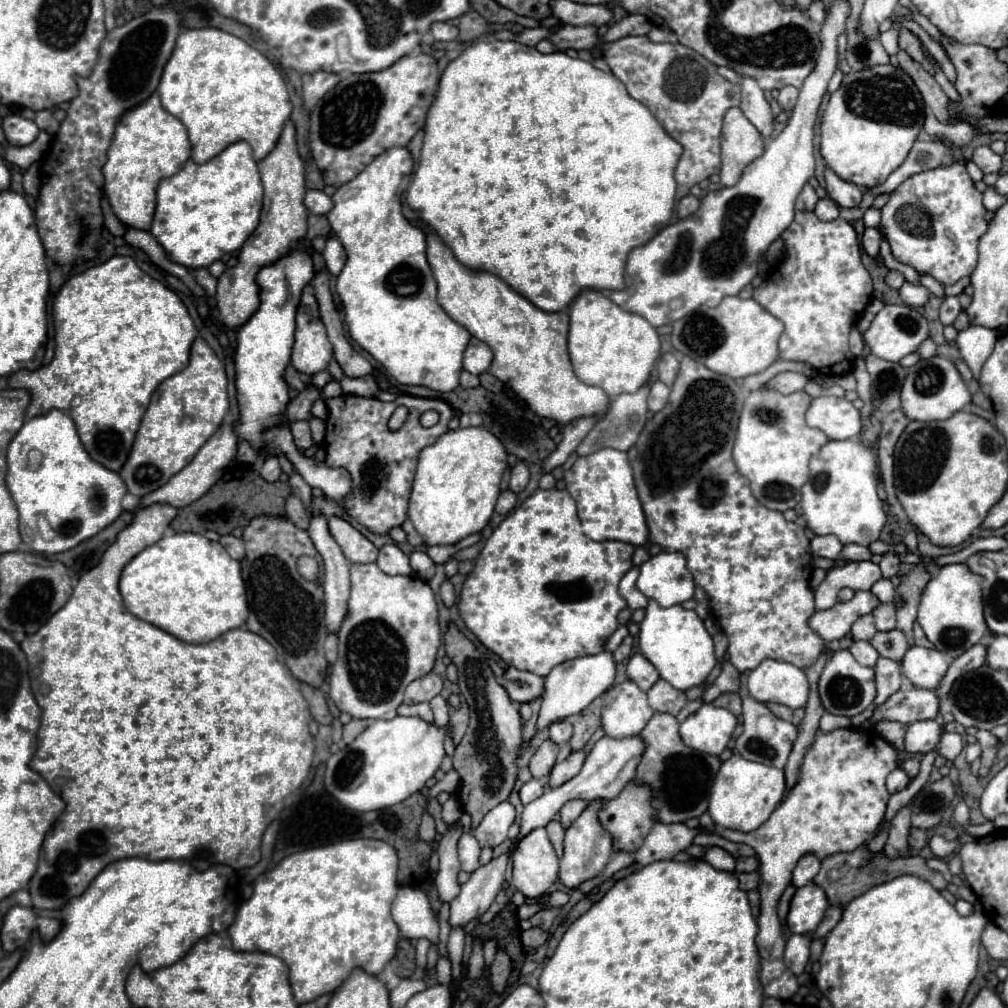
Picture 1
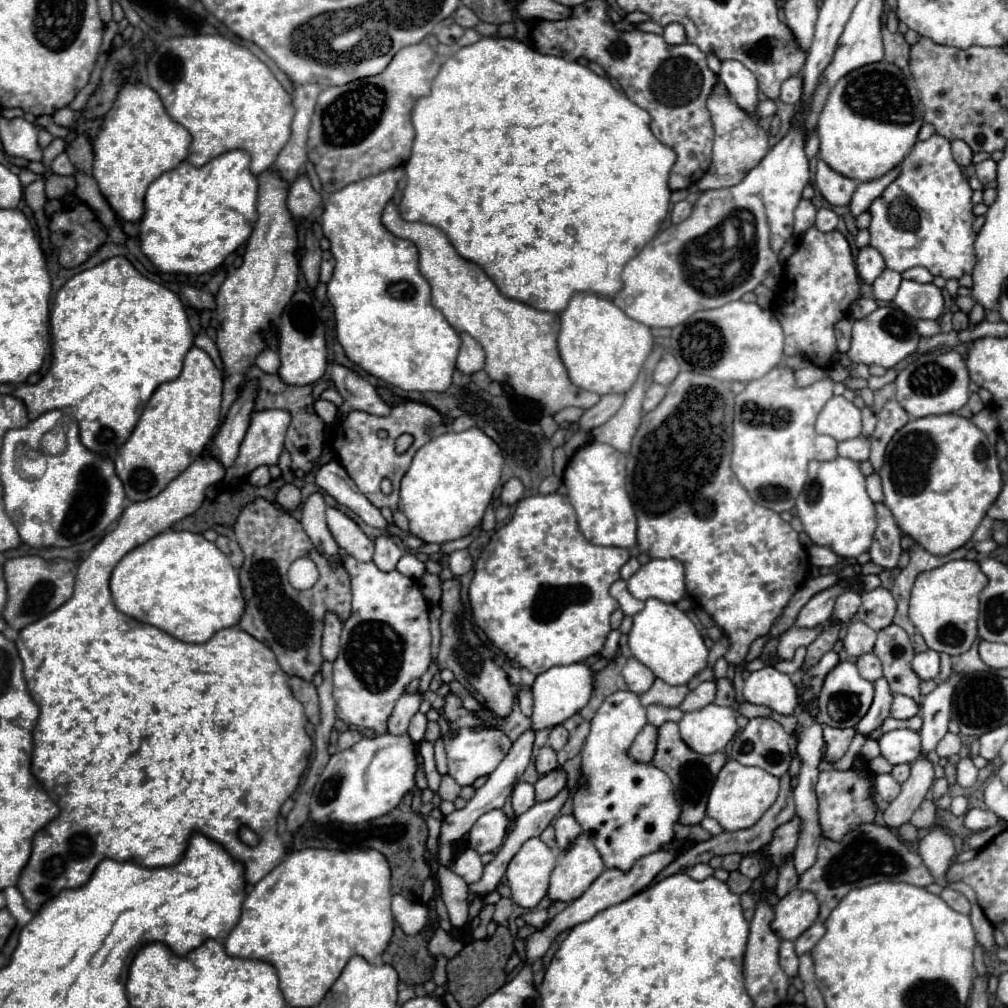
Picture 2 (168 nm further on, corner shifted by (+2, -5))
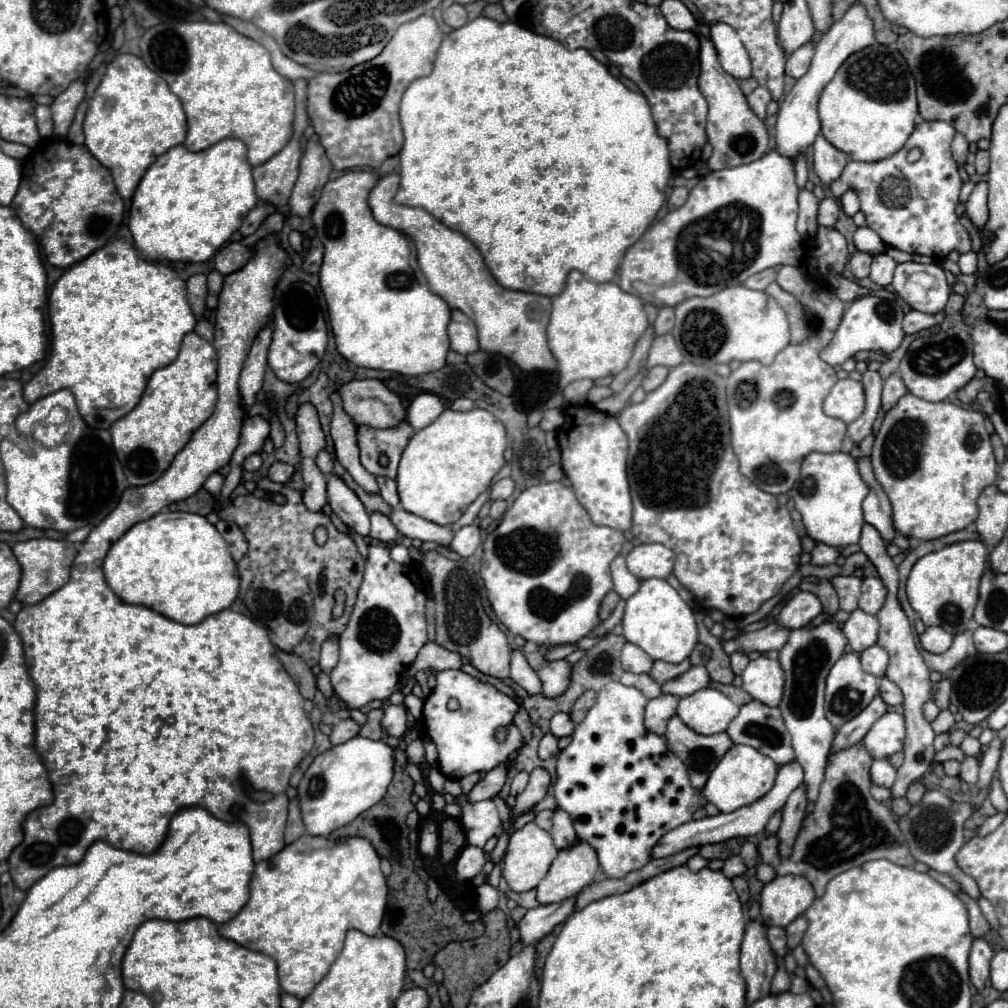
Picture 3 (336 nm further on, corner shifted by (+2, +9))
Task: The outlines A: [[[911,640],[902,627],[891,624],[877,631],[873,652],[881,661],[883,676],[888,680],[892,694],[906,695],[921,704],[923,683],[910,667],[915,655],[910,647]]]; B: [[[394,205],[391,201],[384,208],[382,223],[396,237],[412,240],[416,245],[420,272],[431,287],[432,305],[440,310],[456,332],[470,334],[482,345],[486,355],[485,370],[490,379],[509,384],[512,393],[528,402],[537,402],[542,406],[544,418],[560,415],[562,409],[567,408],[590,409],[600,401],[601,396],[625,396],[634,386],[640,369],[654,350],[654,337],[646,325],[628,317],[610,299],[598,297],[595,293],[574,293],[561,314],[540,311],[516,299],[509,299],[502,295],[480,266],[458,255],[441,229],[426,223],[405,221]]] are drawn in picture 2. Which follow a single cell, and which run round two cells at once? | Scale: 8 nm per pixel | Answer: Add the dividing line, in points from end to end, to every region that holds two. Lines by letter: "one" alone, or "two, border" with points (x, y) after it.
A: one
B: two, border (560, 314), (557, 348), (568, 377), (579, 388), (584, 388), (600, 396)

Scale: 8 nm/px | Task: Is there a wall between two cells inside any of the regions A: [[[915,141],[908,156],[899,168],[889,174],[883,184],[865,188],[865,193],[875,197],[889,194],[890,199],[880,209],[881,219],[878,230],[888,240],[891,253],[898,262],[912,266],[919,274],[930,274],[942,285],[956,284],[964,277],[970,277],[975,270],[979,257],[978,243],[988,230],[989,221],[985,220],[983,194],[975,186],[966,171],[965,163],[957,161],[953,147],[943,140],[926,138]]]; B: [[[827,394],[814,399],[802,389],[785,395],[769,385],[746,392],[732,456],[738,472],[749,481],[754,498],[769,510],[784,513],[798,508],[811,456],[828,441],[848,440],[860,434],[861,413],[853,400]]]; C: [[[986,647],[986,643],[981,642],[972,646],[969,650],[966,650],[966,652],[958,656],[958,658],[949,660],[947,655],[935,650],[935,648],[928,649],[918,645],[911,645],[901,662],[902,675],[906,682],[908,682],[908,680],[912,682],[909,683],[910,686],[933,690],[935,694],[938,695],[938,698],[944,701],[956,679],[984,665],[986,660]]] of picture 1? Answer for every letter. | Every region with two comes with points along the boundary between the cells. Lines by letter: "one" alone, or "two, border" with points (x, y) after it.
A: two, border (956, 161), (952, 160), (948, 164), (914, 173), (889, 194)
B: two, border (815, 399), (807, 407), (804, 414), (805, 421), (811, 427), (819, 429), (830, 440)
C: two, border (950, 660), (944, 675), (935, 690)

